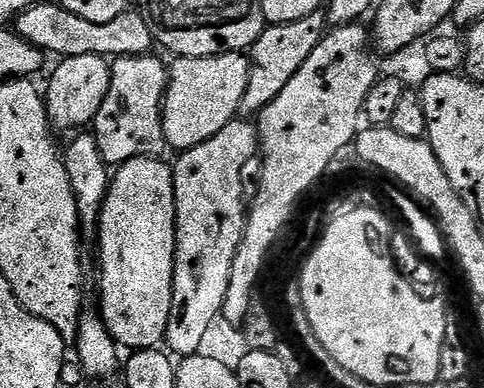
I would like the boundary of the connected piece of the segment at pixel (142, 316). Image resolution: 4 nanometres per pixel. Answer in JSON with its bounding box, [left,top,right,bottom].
[97,158,175,352]

